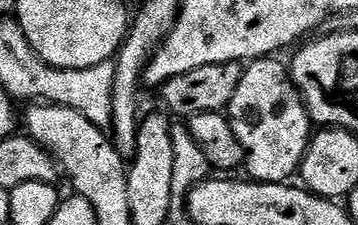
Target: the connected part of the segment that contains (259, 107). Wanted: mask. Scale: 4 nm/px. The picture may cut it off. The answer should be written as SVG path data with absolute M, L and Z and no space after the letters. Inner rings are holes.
M276 56L259 57L256 61L248 62L244 66L241 82L231 99L227 110L227 116L231 127L235 131L235 137L243 143L245 152L244 168L249 169L248 176L252 180L263 185L280 185L288 182L289 177L298 172L301 161L309 149L310 140L315 132L315 126L309 119L309 112L305 106L305 100L297 86L293 84L290 70Z

